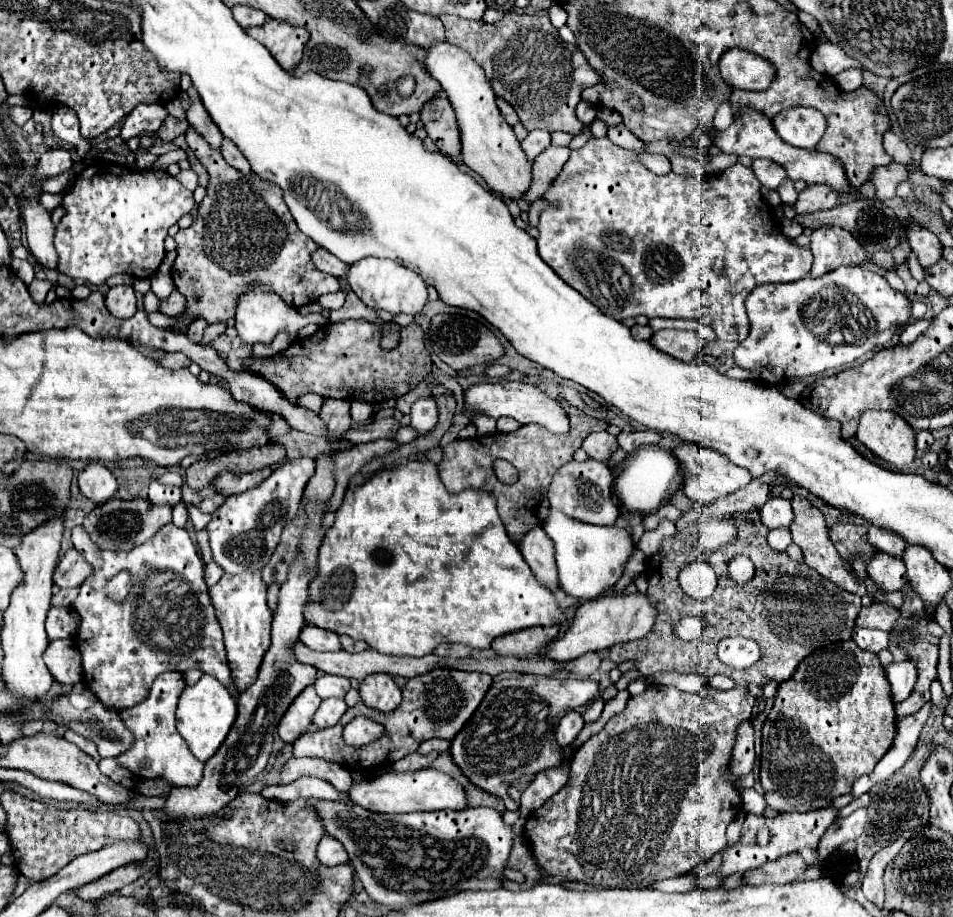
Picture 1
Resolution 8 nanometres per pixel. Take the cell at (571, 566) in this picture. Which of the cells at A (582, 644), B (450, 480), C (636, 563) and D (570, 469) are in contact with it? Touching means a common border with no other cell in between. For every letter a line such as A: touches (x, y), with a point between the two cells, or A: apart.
A: touches (590, 599)
B: touches (545, 517)
C: touches (624, 566)
D: touches (579, 520)

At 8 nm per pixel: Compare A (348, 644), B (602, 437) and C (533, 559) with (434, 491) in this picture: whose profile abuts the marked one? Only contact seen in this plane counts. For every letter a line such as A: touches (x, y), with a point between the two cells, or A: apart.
A: touches (355, 638)
B: apart
C: touches (532, 569)

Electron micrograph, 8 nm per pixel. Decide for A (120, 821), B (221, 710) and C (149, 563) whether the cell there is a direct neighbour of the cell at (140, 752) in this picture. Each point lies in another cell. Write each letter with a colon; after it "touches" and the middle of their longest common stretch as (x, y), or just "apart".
A: apart
B: touches (180, 734)
C: touches (150, 688)

